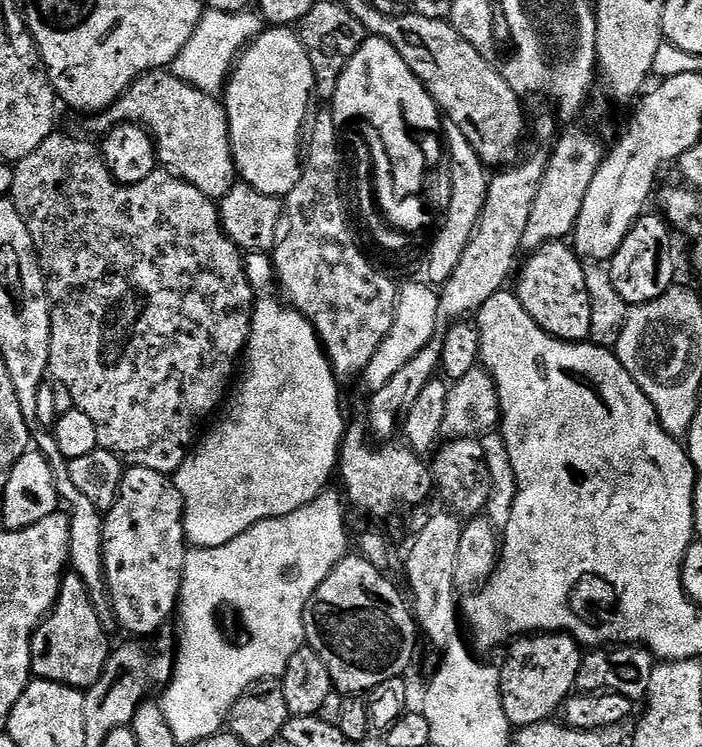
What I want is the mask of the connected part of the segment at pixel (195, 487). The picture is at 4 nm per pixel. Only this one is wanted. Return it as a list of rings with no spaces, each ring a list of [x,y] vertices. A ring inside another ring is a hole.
[[[247,253],[244,271],[248,273],[248,280],[252,283],[252,291],[256,297],[252,309],[252,330],[248,334],[246,351],[242,356],[242,371],[239,373],[238,383],[235,385],[235,388],[237,387],[236,396],[229,395],[227,397],[226,403],[222,408],[224,417],[209,430],[204,444],[197,443],[189,451],[180,469],[174,473],[174,483],[176,489],[182,494],[182,502],[184,503],[184,535],[187,543],[193,548],[226,546],[226,542],[238,538],[238,534],[250,530],[250,526],[254,526],[258,522],[269,520],[270,518],[282,518],[286,514],[294,514],[294,510],[314,502],[314,498],[318,498],[321,492],[331,485],[328,483],[331,482],[332,475],[333,478],[337,475],[340,463],[340,446],[344,441],[346,427],[346,419],[344,420],[343,414],[340,413],[341,385],[338,383],[336,375],[332,373],[332,363],[328,361],[328,355],[324,353],[324,347],[320,345],[318,334],[314,330],[314,326],[297,308],[289,306],[283,299],[280,299],[280,301],[272,297],[272,288],[274,292],[274,269],[269,253]]]

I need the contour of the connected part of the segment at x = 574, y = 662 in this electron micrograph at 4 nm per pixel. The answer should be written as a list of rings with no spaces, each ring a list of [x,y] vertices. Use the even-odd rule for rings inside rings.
[[[542,632],[524,634],[513,639],[507,645],[506,651],[508,651],[508,657],[505,658],[504,665],[500,664],[498,669],[501,678],[501,704],[503,710],[506,710],[508,723],[513,729],[518,729],[553,719],[557,715],[555,712],[559,713],[576,692],[578,670],[584,661],[582,645],[566,632]]]

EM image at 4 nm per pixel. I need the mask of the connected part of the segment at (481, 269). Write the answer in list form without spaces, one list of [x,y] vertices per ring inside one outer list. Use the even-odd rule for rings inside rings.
[[[536,152],[529,160],[524,160],[513,168],[505,167],[500,170],[505,172],[500,172],[497,176],[495,173],[489,179],[486,206],[482,210],[476,233],[472,235],[472,241],[462,253],[462,262],[458,262],[454,274],[450,274],[450,278],[439,289],[438,325],[448,326],[471,317],[468,316],[471,312],[472,315],[479,313],[481,306],[490,298],[494,298],[494,294],[505,291],[507,284],[504,283],[507,282],[508,275],[510,280],[517,267],[516,255],[521,255],[522,252],[522,234],[526,234],[530,206],[534,206],[545,163],[545,153]]]

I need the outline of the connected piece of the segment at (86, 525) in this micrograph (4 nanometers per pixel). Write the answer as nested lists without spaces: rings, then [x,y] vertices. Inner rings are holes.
[[[37,427],[35,429],[34,448],[35,451],[44,455],[46,462],[50,466],[50,470],[54,474],[56,495],[59,503],[66,509],[66,515],[70,522],[70,526],[72,527],[72,533],[70,534],[70,550],[68,551],[71,571],[79,574],[82,578],[82,582],[86,582],[86,586],[92,594],[94,610],[98,610],[98,618],[104,625],[111,625],[114,620],[112,615],[112,602],[108,598],[104,582],[105,513],[100,512],[98,510],[98,506],[94,506],[94,502],[90,502],[88,499],[82,498],[82,493],[78,491],[78,486],[74,486],[73,480],[70,479],[69,460],[64,457],[62,450],[58,450],[58,442],[52,436],[49,429],[42,427]]]

